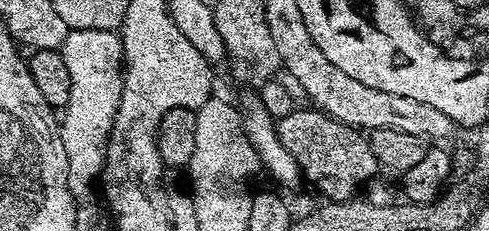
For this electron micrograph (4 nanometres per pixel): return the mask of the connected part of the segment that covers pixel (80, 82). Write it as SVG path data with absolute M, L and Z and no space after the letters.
M69 30L62 48L66 69L70 69L70 101L63 108L58 130L66 149L68 184L75 201L95 202L94 183L104 174L108 139L124 92L124 44L116 31Z

